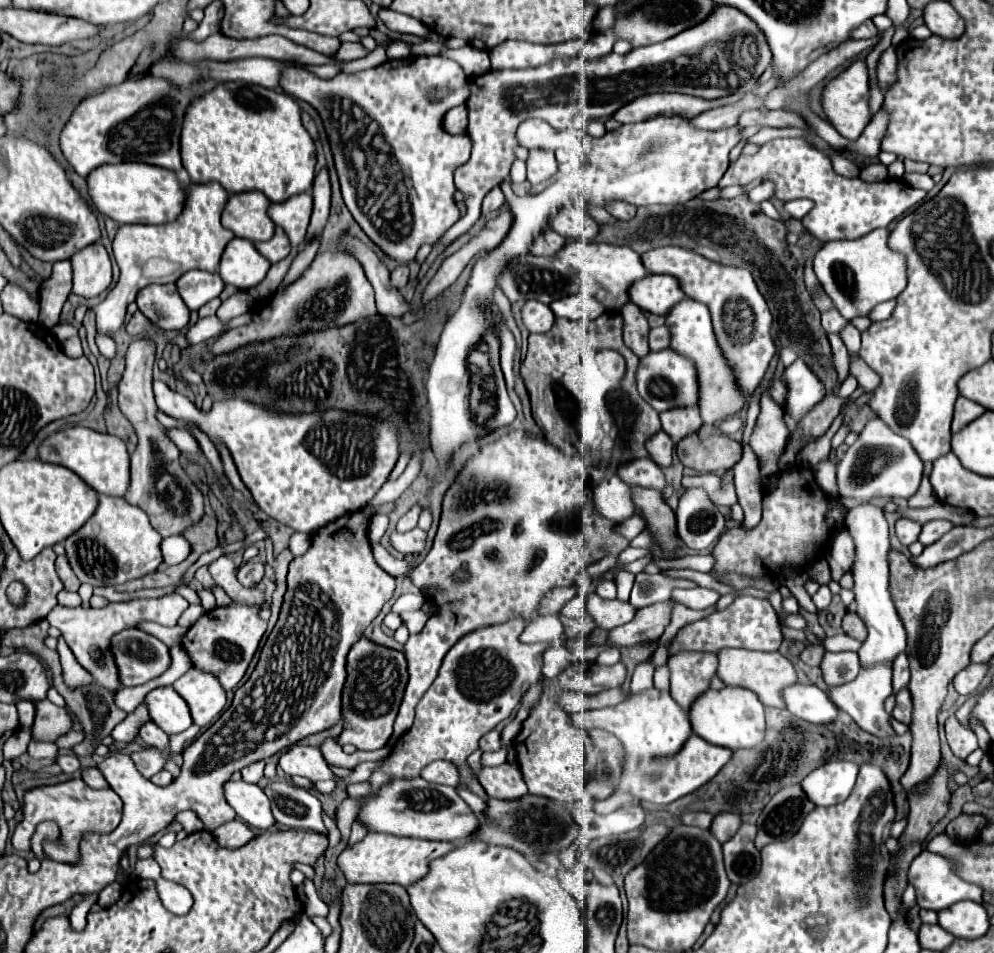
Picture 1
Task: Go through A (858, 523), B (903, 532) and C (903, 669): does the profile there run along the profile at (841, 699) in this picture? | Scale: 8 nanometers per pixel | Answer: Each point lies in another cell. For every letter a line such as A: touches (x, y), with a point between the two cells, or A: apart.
A: touches (876, 662)
B: apart
C: touches (892, 677)

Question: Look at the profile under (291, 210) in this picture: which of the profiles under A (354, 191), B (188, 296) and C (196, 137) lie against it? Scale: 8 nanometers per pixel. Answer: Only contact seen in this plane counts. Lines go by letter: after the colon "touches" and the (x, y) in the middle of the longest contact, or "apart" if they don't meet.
A: apart
B: apart
C: touches (291, 197)

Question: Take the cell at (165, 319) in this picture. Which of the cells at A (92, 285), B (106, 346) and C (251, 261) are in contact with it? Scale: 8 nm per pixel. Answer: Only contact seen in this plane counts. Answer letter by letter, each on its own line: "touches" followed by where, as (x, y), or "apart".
A: apart
B: apart
C: apart

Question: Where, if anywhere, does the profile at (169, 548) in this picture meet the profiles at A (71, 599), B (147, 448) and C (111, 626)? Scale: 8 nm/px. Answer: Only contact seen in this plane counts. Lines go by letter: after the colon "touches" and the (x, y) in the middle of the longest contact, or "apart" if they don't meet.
A: apart
B: touches (172, 535)
C: apart

